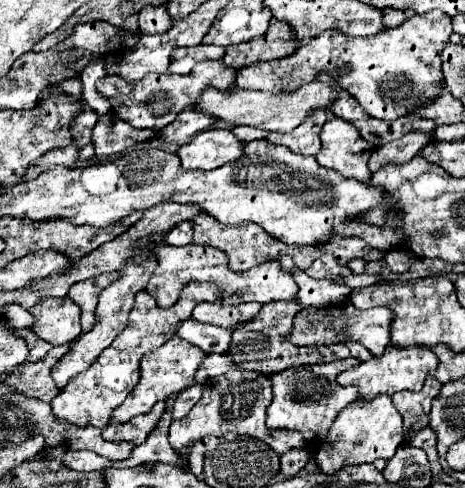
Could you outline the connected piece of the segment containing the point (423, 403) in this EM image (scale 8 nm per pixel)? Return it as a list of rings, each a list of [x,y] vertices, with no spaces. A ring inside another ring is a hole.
[[[428,376],[424,382],[424,388],[418,392],[396,392],[392,396],[392,404],[398,408],[404,420],[404,442],[410,442],[410,438],[428,426],[428,412],[432,398],[440,392],[442,384]]]

